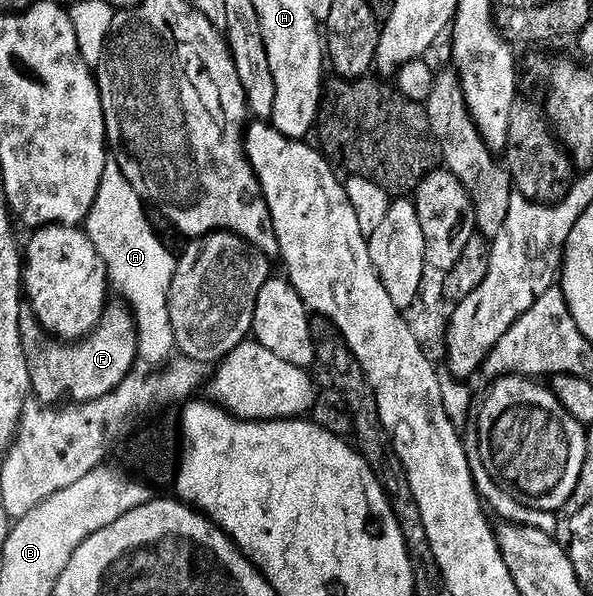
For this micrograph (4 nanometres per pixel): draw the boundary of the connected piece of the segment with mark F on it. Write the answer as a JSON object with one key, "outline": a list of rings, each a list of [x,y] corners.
{"outline":[[[116,301],[103,308],[98,325],[87,337],[62,341],[48,334],[37,321],[29,305],[22,306],[18,315],[21,347],[29,369],[31,391],[44,406],[60,404],[65,395],[74,403],[88,403],[113,392],[137,363],[139,336],[135,332],[135,317],[130,307]]]}

